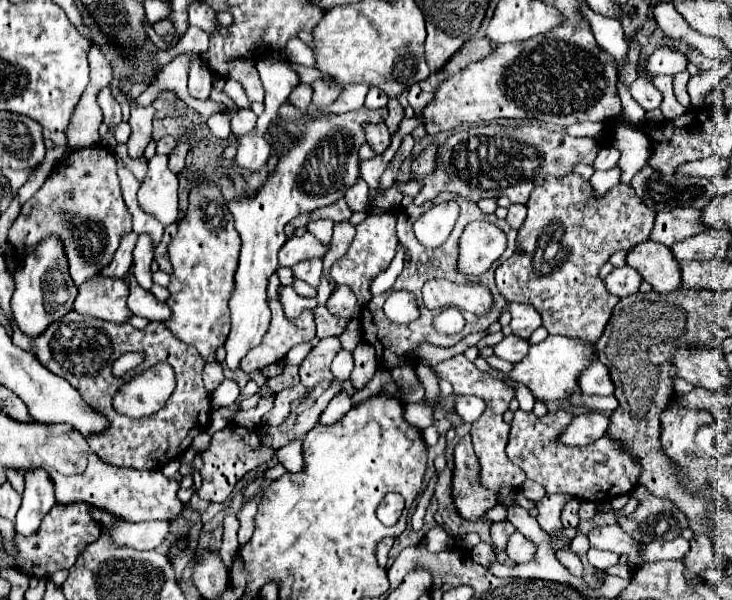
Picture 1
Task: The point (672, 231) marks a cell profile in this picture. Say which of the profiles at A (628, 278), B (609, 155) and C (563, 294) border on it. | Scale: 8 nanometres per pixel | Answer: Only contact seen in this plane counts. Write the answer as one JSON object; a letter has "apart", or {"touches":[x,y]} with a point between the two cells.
{"A":"apart","B":"apart","C":{"touches":[652,224]}}

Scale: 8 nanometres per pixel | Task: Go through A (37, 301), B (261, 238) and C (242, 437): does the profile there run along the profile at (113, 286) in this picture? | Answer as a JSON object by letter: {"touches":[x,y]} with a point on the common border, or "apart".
{"A":{"touches":[75,296]},"B":"apart","C":"apart"}

